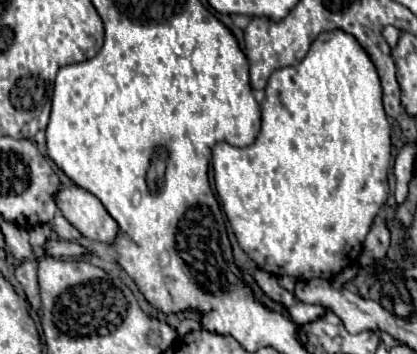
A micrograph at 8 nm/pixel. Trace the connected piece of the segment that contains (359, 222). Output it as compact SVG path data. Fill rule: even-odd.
M326 31L320 33L308 51L308 55L294 67L282 67L270 75L268 85L266 85L266 97L262 103L262 131L256 137L256 141L250 147L234 147L228 143L216 143L212 149L212 167L214 167L214 183L216 183L216 193L220 197L222 209L226 213L228 223L244 249L244 253L258 263L260 269L272 273L272 275L292 275L296 279L312 279L312 277L322 277L322 279L332 279L338 275L344 267L352 265L358 261L362 243L382 209L382 205L388 199L388 169L392 166L392 144L391 144L391 125L386 119L384 107L382 107L382 87L380 79L376 73L374 63L366 55L366 51L360 47L360 43L340 31Z

